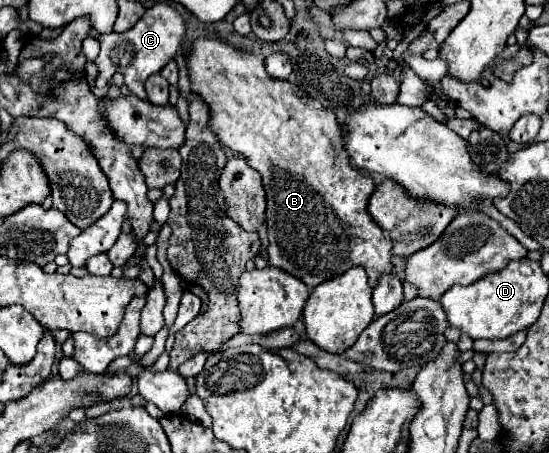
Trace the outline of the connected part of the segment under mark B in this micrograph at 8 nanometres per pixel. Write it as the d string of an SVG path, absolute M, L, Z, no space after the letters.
M194 39L186 51L190 91L208 105L208 127L222 145L244 155L248 165L262 173L268 199L268 263L302 279L308 283L308 289L360 265L366 269L370 285L376 287L384 273L394 271L394 265L390 253L392 241L368 213L368 199L376 189L374 179L350 167L348 155L342 149L342 131L336 115L324 109L316 99L306 97L294 83L270 77L264 59L266 57L260 53L238 51L220 39Z

